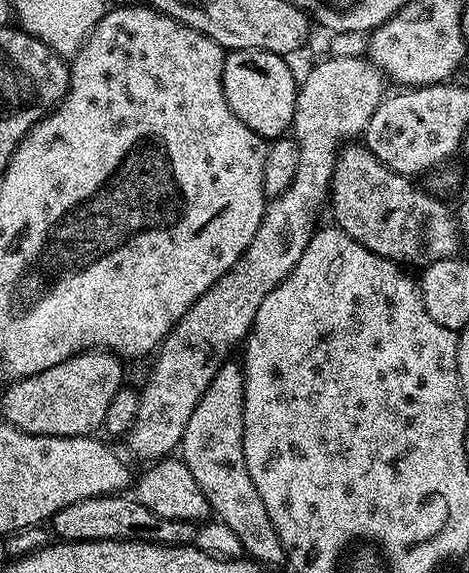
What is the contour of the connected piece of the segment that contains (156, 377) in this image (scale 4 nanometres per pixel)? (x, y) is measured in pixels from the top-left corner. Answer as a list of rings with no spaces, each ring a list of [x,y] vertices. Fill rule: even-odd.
[[[333,57],[328,61],[320,61],[309,71],[298,85],[296,94],[296,110],[292,120],[291,132],[300,144],[298,171],[290,183],[290,187],[280,197],[271,198],[264,206],[260,229],[254,235],[250,247],[236,262],[235,267],[226,275],[222,275],[204,294],[186,311],[184,318],[176,324],[167,337],[160,342],[155,354],[156,362],[152,365],[152,374],[148,377],[144,389],[139,390],[140,402],[138,415],[131,429],[126,434],[128,449],[144,463],[152,463],[164,459],[168,453],[179,446],[182,435],[186,431],[186,423],[190,423],[190,415],[194,415],[194,407],[202,399],[202,395],[210,387],[214,375],[221,365],[229,360],[232,352],[247,338],[252,329],[254,315],[258,315],[258,307],[262,307],[262,299],[282,283],[290,275],[290,271],[302,259],[302,251],[310,243],[312,234],[318,228],[316,212],[325,208],[332,188],[332,176],[336,170],[336,159],[342,143],[351,142],[363,134],[370,123],[374,111],[386,96],[385,74],[381,73],[371,61],[364,57]]]

